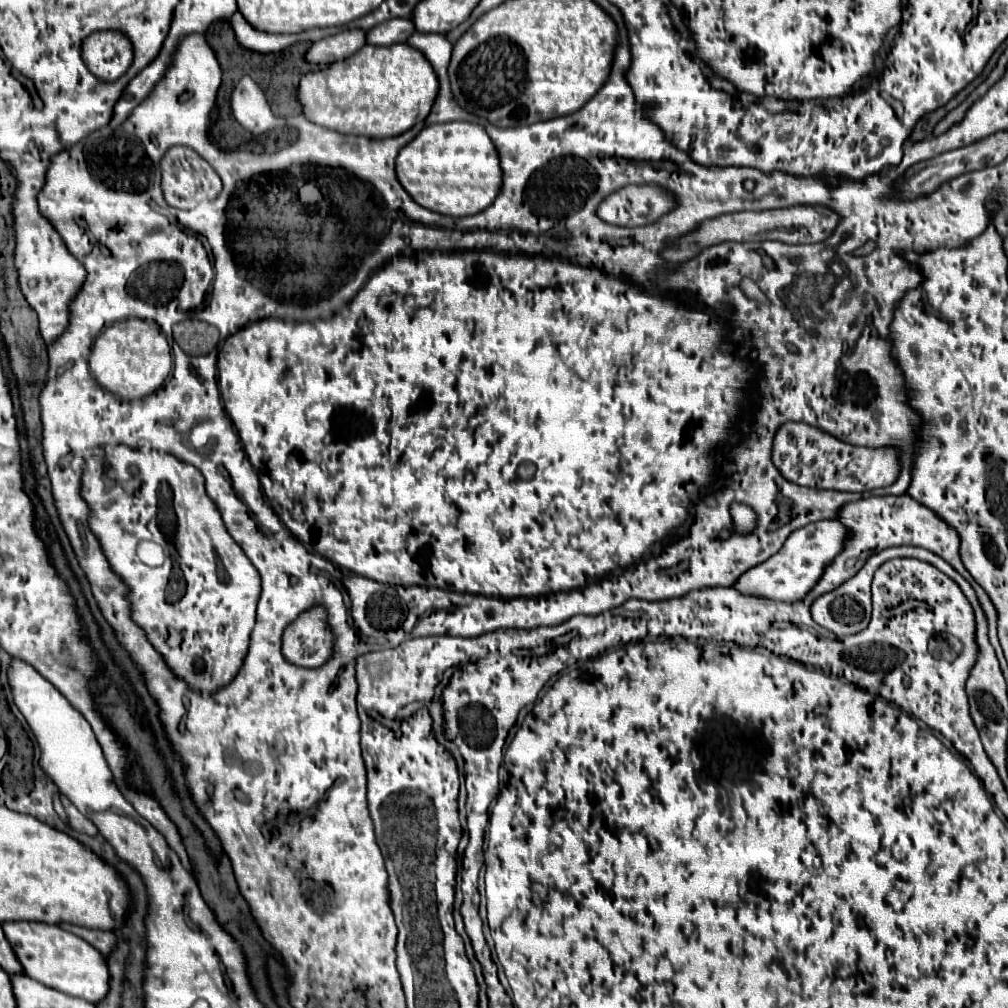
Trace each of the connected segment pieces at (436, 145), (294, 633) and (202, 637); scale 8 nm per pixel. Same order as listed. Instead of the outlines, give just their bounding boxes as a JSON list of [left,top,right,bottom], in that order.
[[395,121,501,217],[283,605,333,669],[81,445,261,695]]

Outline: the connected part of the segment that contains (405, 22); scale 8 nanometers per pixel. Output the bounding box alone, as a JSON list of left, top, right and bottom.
[367,19,415,47]

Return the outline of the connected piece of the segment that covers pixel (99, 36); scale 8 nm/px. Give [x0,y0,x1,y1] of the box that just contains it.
[83,31,131,81]

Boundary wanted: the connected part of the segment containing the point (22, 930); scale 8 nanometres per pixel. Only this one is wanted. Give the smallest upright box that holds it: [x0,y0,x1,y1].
[3,923,109,1003]

